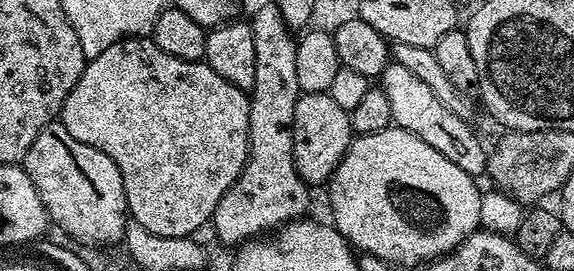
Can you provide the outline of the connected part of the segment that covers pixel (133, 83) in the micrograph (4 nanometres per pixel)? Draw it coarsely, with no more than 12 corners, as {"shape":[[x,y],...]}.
{"shape":[[143,37],[91,59],[59,121],[118,164],[158,237],[207,227],[250,98]]}

